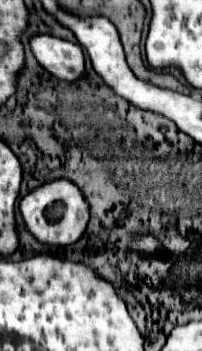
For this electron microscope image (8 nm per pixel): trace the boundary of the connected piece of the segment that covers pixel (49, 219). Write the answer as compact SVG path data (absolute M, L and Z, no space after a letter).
M64 179L46 183L46 185L34 189L20 201L18 207L22 213L24 225L32 233L32 237L40 243L58 245L58 247L76 243L82 237L82 233L88 225L88 219L90 219L90 213L88 213L86 201L82 199L82 193L78 191L78 187L74 187L74 183L64 181Z

